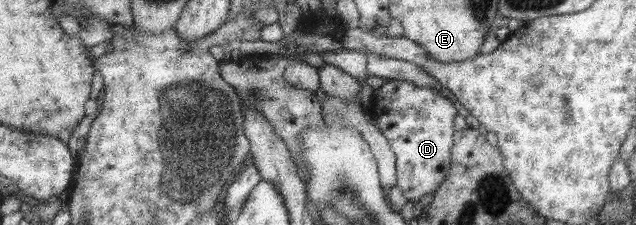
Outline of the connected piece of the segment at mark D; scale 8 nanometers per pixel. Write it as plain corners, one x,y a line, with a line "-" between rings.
391,80
373,91
371,103
364,108
369,122
381,132
389,143
395,156
395,175
397,187
409,204
417,204
422,195
433,195
437,186
449,175
449,164
452,163
451,137
453,137
453,117
461,111
455,111
453,103
441,97
436,89
429,86
416,86
413,82

